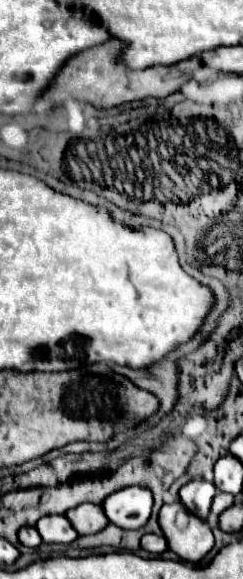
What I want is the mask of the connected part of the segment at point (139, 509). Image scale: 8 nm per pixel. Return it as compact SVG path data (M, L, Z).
M124 487L114 495L108 495L102 503L104 515L110 523L122 529L140 529L152 511L152 493L144 487Z

